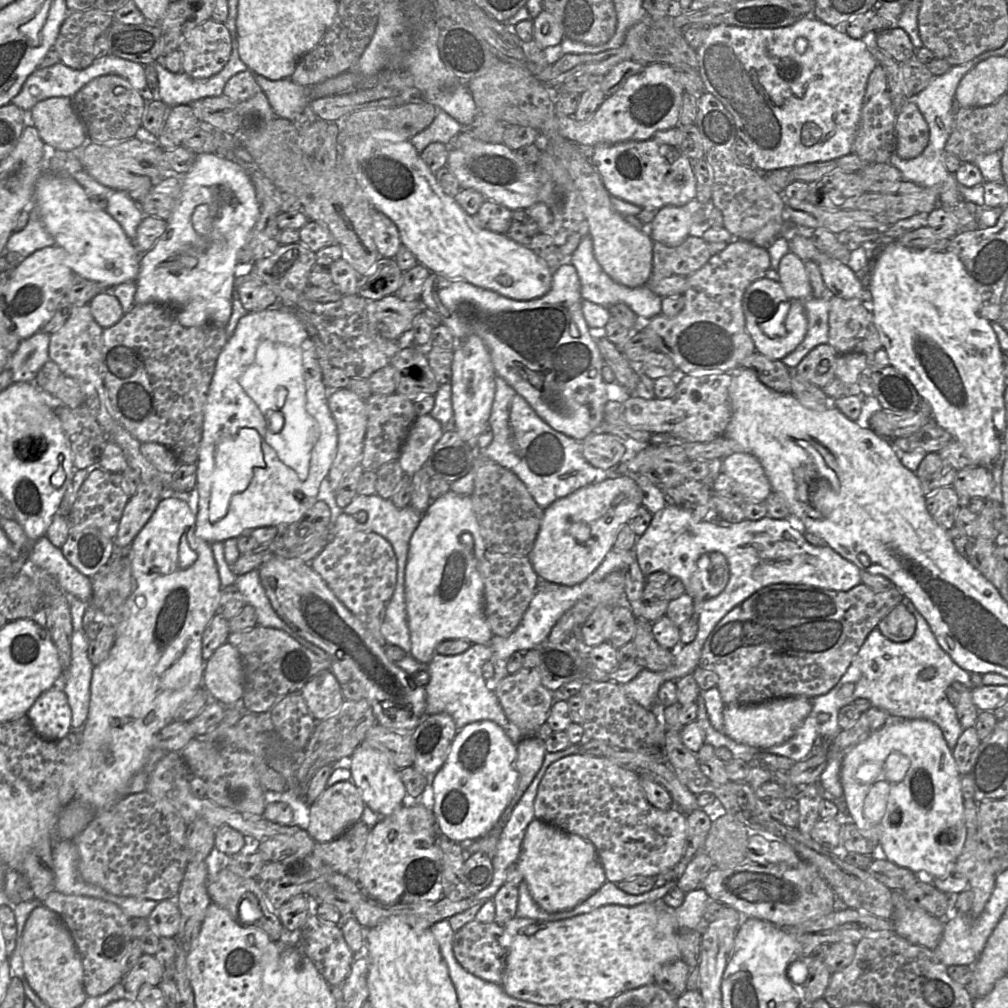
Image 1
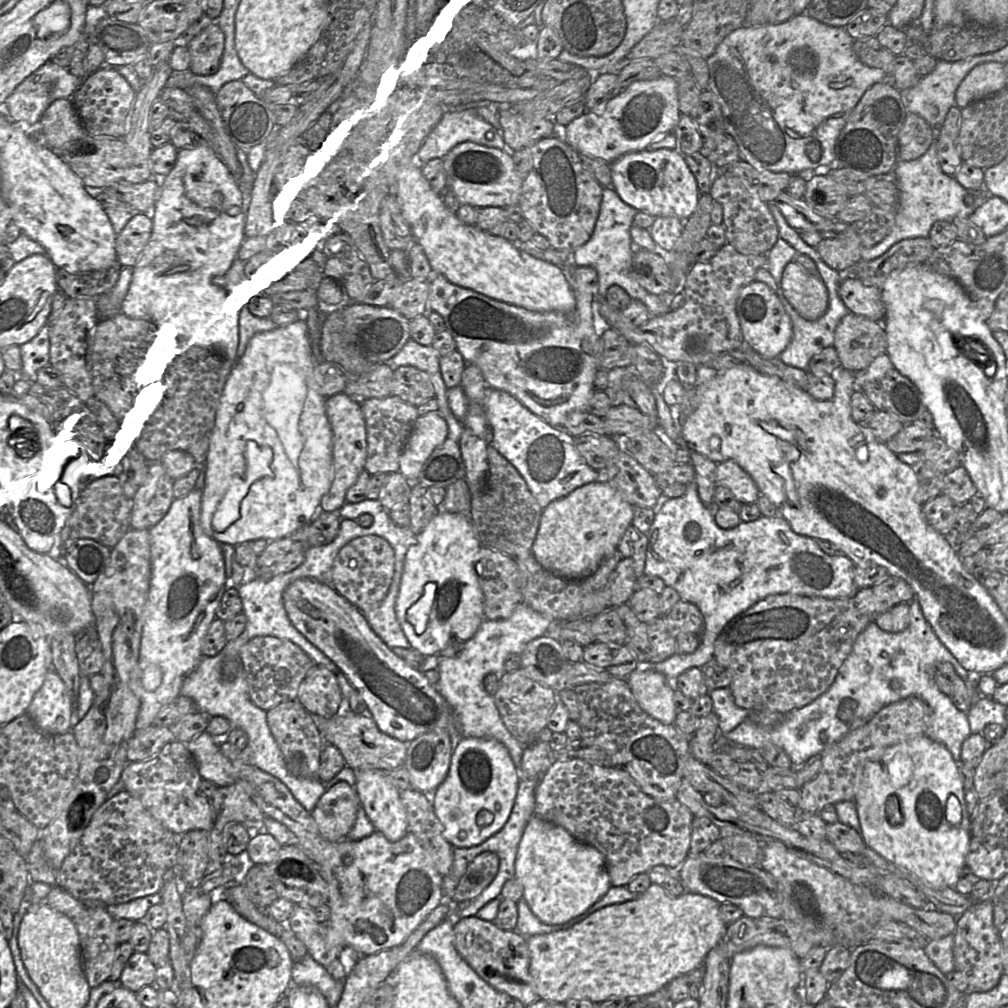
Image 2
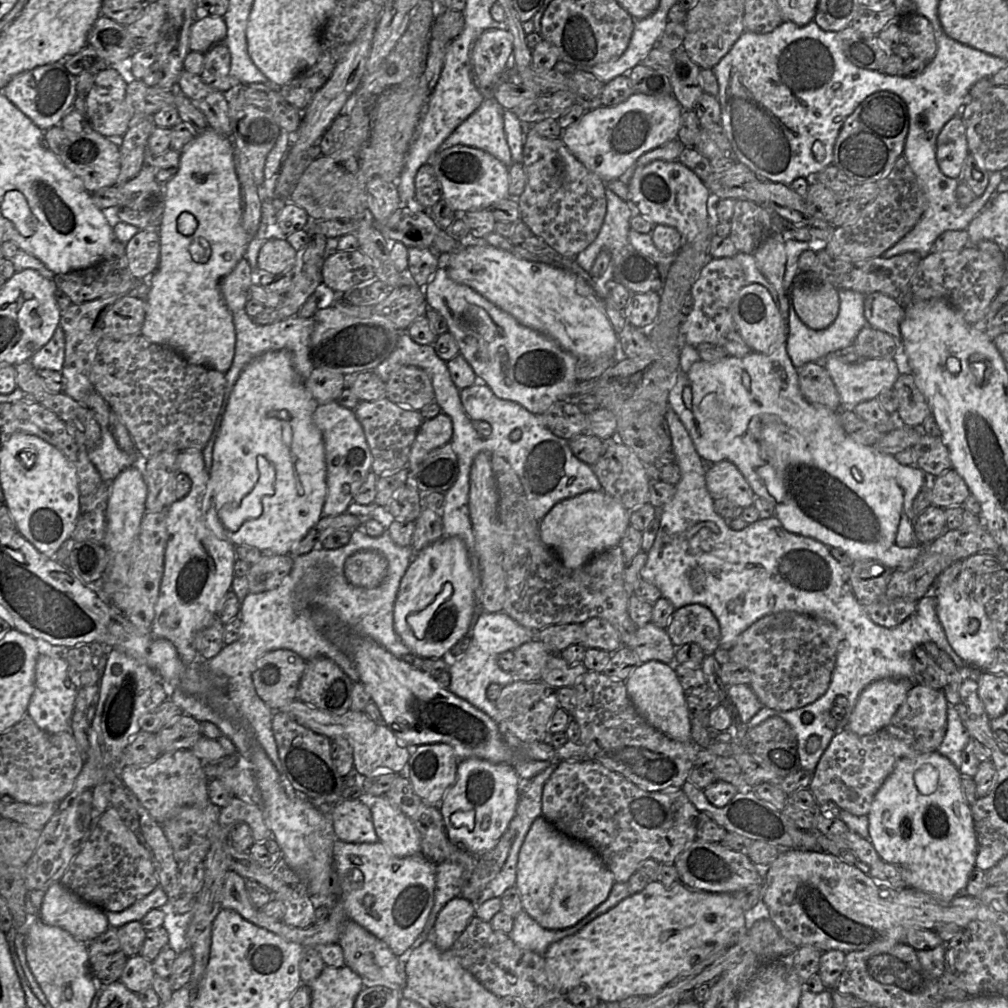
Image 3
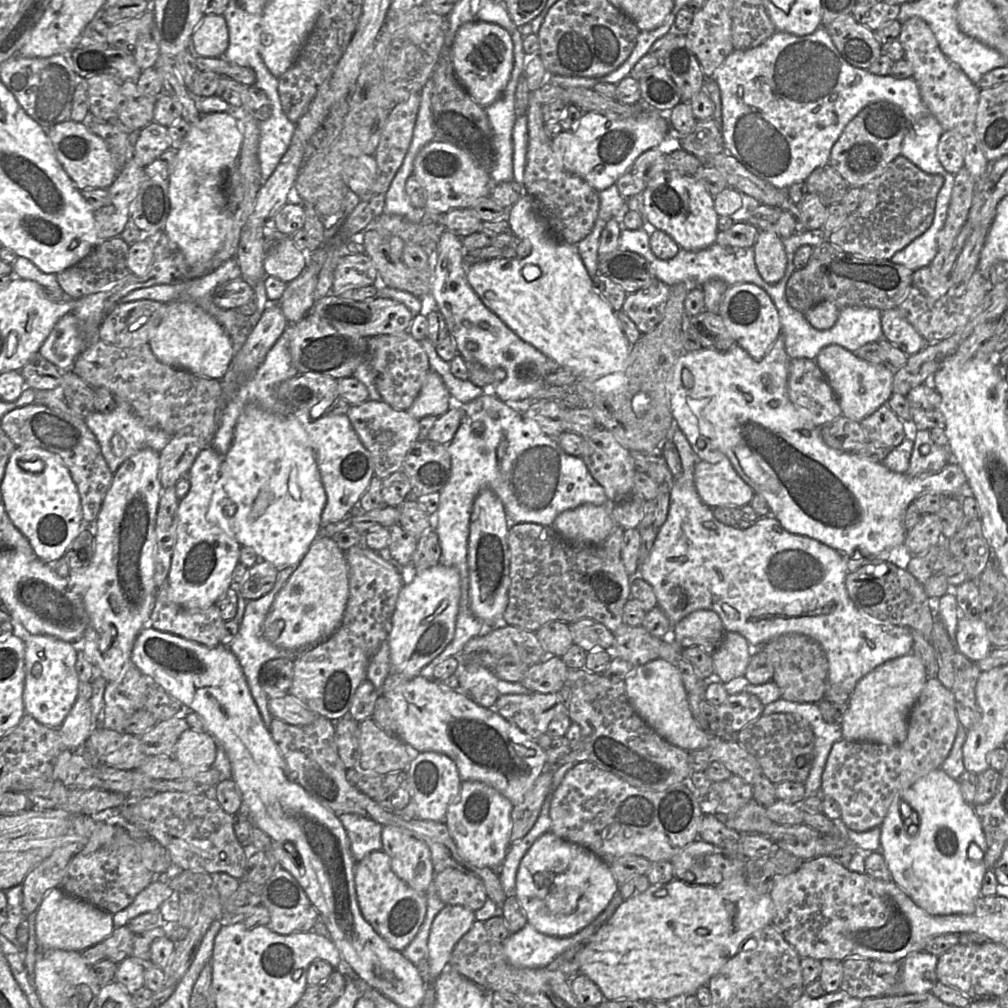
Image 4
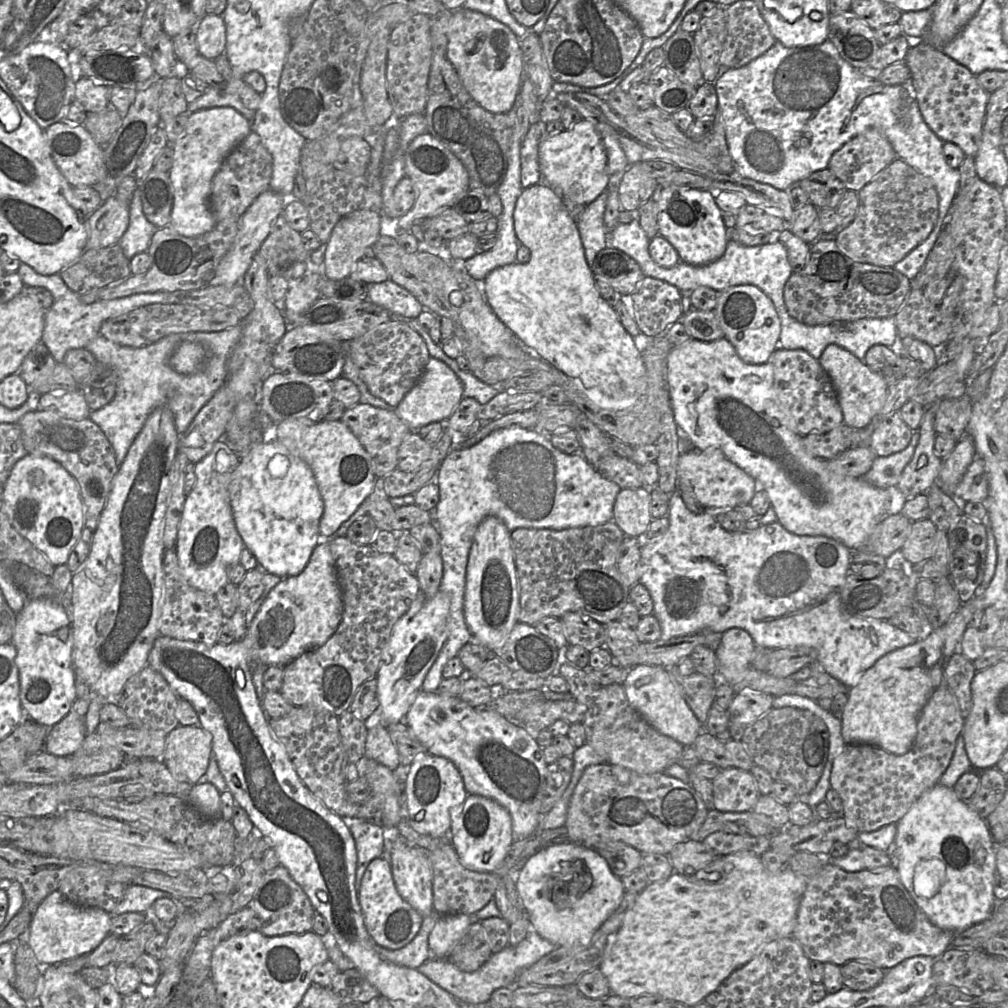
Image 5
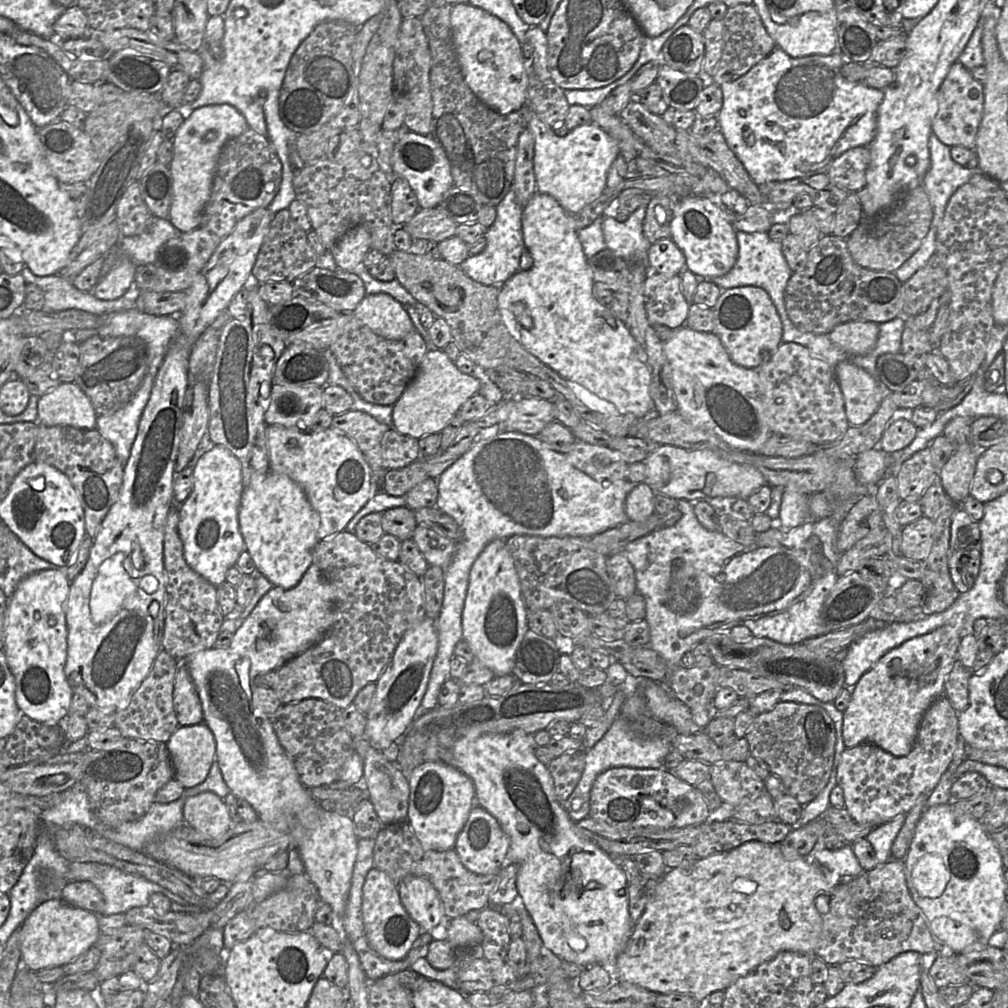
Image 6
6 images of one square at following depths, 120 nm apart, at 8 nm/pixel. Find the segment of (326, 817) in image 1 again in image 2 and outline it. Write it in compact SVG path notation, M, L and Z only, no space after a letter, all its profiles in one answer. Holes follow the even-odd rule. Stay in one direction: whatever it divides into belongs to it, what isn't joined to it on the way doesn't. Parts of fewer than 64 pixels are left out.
M341 781L326 789L310 813L320 834L336 842L347 839L360 805L355 788Z

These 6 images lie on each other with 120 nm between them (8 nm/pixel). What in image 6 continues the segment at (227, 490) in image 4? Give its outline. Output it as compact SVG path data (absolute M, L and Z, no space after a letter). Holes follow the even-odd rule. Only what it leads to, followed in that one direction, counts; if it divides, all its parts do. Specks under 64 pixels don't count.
M271 470L262 475L252 475L241 495L238 520L245 541L245 551L249 552L257 571L273 586L284 589L295 587L312 564L313 550L319 542L317 532L320 526L319 514L312 508L300 485L287 475Z

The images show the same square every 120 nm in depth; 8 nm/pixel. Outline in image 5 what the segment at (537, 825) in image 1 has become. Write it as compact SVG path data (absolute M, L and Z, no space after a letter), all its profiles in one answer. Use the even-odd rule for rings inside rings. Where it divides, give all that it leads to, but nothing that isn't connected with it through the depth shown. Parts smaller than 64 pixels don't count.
M573 842L548 846L530 857L516 874L516 888L532 930L557 947L587 947L596 929L618 907L625 893L621 878L612 873L600 854Z

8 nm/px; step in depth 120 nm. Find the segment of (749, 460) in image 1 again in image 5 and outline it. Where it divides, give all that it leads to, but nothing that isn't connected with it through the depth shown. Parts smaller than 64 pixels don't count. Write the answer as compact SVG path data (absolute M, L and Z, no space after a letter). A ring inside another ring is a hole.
M707 449L704 451L691 450L682 452L677 466L677 487L679 479L688 479L692 485L697 500L705 508L734 509L750 503L759 485L753 477L725 457L720 449Z

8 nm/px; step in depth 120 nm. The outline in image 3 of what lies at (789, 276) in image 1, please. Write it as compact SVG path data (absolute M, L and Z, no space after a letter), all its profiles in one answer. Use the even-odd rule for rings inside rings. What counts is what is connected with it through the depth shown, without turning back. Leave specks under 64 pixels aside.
M801 272L797 275L797 282L794 283L792 288L790 289L790 297L794 306L794 309L797 313L797 316L799 319L809 328L813 330L823 330L827 327L829 327L837 318L838 312L839 312L839 296L838 296L838 290L830 283L828 282L816 282L812 280L799 280L801 276L804 276L805 278L807 275L802 275Z

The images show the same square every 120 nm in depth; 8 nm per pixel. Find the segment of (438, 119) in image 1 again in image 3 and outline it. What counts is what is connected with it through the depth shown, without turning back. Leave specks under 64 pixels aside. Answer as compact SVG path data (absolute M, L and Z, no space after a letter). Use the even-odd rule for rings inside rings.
M486 98L439 146L437 152L463 145L481 149L509 167L511 151L504 130L504 109L494 98Z

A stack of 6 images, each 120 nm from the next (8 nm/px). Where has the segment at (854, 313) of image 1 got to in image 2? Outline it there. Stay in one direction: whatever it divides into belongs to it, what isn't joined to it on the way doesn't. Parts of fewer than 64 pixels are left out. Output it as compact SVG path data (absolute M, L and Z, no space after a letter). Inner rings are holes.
M849 312L836 327L833 347L843 368L860 372L866 369L876 357L887 353L887 336L881 322Z

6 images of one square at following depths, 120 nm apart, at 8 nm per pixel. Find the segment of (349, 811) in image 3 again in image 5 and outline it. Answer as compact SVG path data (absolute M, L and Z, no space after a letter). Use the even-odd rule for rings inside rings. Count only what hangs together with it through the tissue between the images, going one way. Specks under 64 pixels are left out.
M343 819L354 838L357 851L357 866L355 887L358 897L358 889L369 863L383 856L384 839L395 829L384 828L363 819Z

